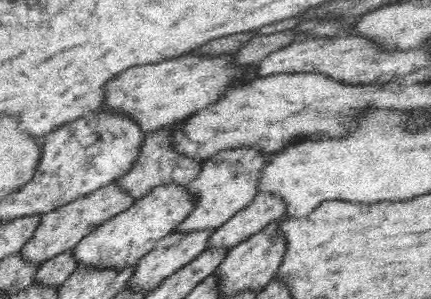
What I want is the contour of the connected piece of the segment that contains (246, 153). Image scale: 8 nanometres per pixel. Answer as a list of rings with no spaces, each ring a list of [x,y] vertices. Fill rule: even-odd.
[[[255,146],[224,149],[205,159],[199,175],[186,184],[195,197],[199,198],[194,211],[175,230],[189,233],[205,228],[216,229],[231,216],[247,208],[259,194],[259,179],[268,163],[263,149]]]

